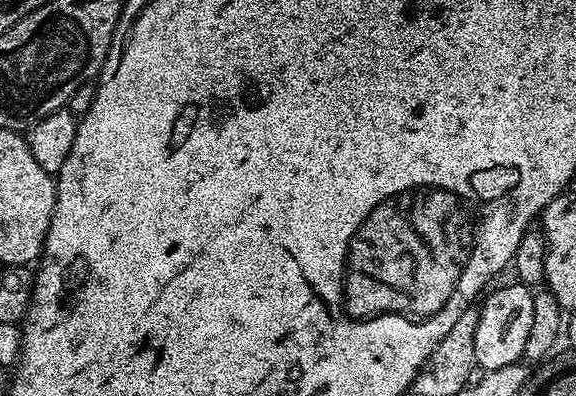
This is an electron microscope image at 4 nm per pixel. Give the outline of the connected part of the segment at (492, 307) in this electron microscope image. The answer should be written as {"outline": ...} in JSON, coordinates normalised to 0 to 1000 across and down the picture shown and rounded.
{"outline":[[[892,720],[870,722],[865,732],[851,730],[840,745],[842,765],[839,765],[840,753],[833,765],[830,828],[825,833],[823,909],[826,922],[837,924],[840,934],[896,924],[911,904],[911,881],[927,795],[924,763],[929,742],[913,720]]]}

